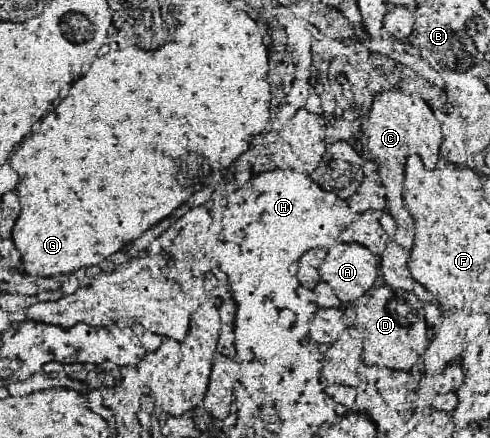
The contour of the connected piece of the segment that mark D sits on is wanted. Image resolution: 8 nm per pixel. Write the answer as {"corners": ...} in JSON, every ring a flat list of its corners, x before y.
{"corners":[[377,289,369,295,369,299,361,305,357,313,357,327,361,331,361,339,365,345,363,363,375,365,379,369,395,369,395,371,411,371,425,347,427,347,427,325,423,317,423,303,411,299,409,295,393,289]]}

